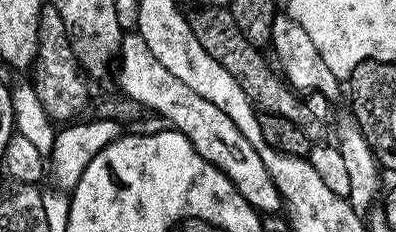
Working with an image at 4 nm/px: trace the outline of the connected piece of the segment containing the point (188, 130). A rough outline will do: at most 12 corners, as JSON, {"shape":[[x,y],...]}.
{"shape":[[124,35],[122,95],[185,134],[260,214],[283,208],[225,110]]}

